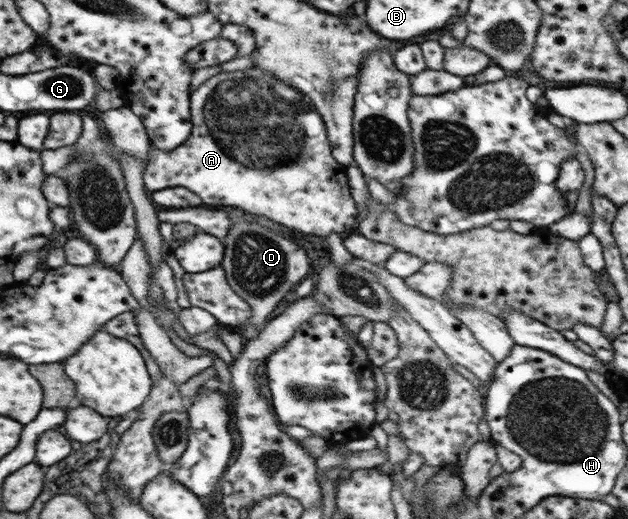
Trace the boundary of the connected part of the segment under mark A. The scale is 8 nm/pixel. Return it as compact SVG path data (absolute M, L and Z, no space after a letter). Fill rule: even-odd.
M257 66L236 72L220 72L200 84L198 89L189 92L189 112L193 127L181 146L162 151L150 142L149 160L143 172L144 186L148 192L184 186L200 196L203 204L266 216L277 224L284 224L288 229L306 235L325 238L333 233L346 235L352 231L361 213L350 192L347 168L332 157L326 124L312 102L305 100L300 91Z

